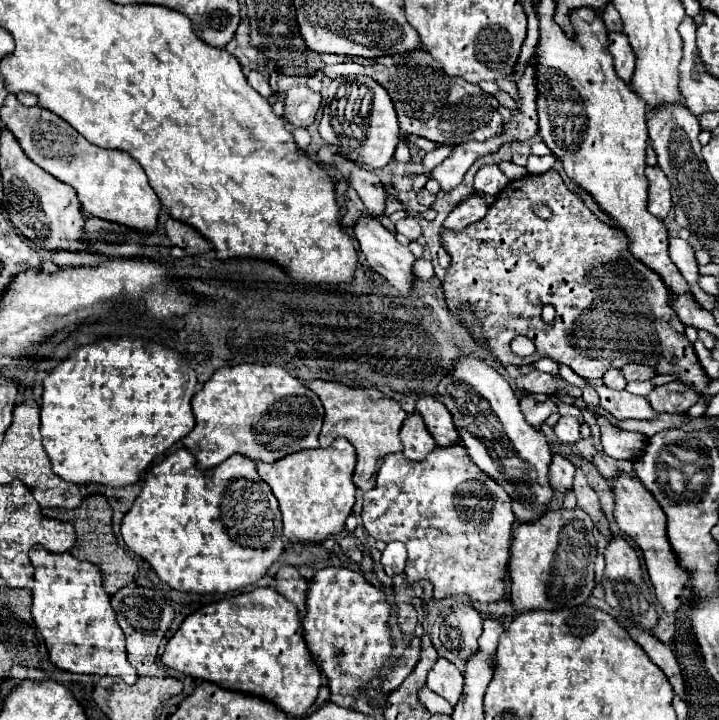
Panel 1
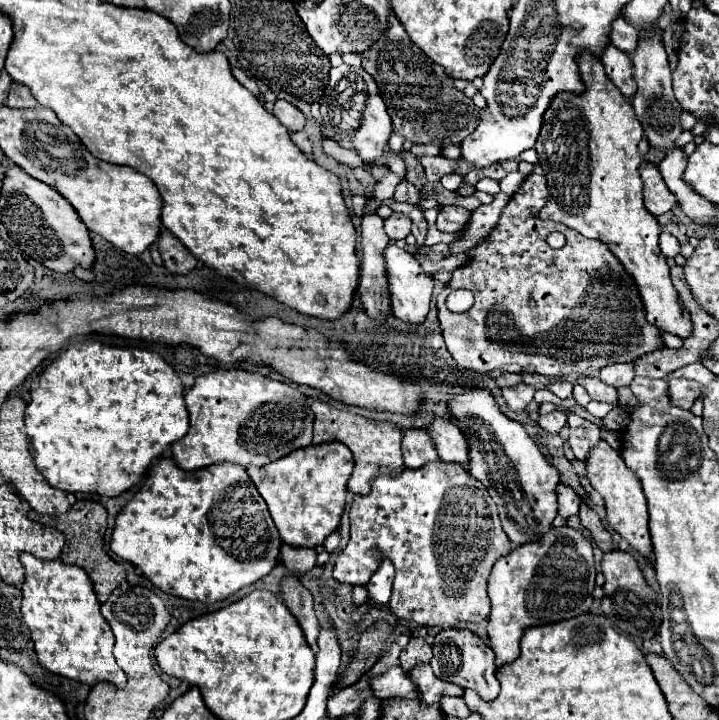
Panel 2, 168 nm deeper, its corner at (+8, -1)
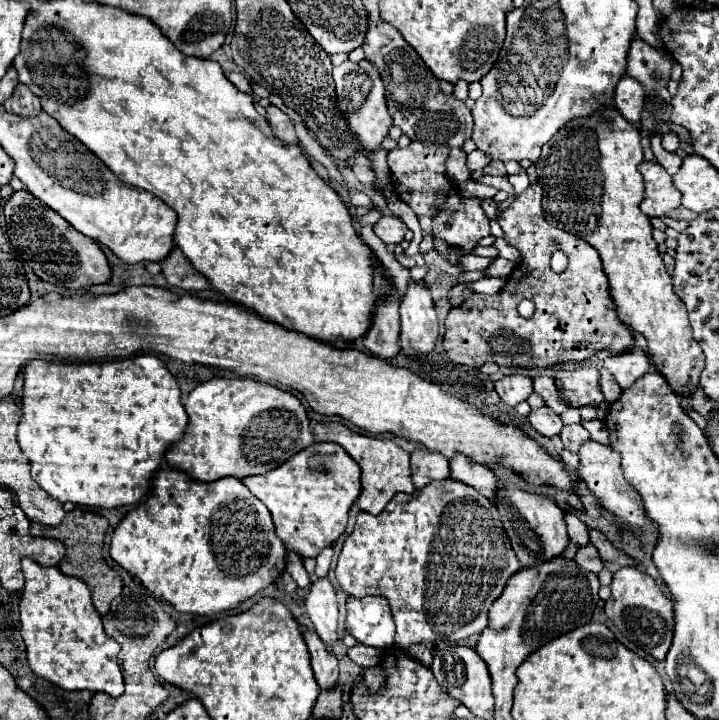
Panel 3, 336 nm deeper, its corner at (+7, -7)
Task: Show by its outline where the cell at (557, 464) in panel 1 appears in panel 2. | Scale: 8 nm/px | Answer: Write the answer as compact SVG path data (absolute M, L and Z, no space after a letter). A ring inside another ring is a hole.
M560 483L558 489L558 507L560 507L560 515L564 519L568 519L570 515L578 515L578 509L580 509L580 497L576 495L576 491L566 485L566 483Z

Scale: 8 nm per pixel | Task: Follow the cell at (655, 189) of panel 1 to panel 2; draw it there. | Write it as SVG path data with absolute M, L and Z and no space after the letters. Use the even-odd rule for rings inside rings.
M642 161L640 175L644 181L644 205L646 205L646 209L654 217L660 217L660 215L672 211L676 207L676 197L664 185L664 179L660 177L656 165Z

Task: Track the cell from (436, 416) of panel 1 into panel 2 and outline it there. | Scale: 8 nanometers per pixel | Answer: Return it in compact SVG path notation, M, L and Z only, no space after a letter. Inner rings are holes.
M434 417L432 425L428 425L428 435L434 441L434 447L438 451L438 457L442 461L450 463L468 463L468 449L466 449L466 439L462 431L448 419L444 417Z

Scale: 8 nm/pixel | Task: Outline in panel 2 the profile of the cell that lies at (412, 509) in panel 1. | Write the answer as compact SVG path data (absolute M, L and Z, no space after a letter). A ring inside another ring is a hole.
M436 461L414 471L406 467L390 475L378 475L368 495L354 495L350 525L350 541L336 559L334 579L350 585L368 583L370 575L378 569L378 559L374 559L370 551L378 547L382 557L392 559L396 567L392 599L388 605L400 619L438 627L458 627L462 621L480 623L488 619L488 577L498 557L510 553L512 541L502 529L502 521L488 489L484 489L484 485L480 485L480 481L462 465Z

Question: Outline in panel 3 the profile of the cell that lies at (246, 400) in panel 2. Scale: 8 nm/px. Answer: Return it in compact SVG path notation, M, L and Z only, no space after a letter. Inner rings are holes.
M215 377L197 385L185 401L185 411L189 417L185 435L165 451L165 459L171 467L199 481L217 481L223 477L243 479L267 473L315 441L301 401L289 391L281 391L271 383L261 383L251 377Z

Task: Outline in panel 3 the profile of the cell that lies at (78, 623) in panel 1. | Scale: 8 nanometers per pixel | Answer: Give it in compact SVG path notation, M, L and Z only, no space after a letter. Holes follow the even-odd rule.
M23 559L21 569L25 587L19 617L31 671L67 691L87 689L91 693L103 691L111 697L119 697L123 693L123 675L117 663L119 643L105 635L101 615L91 603L87 585L77 577L63 575L57 567L47 569L31 559Z

